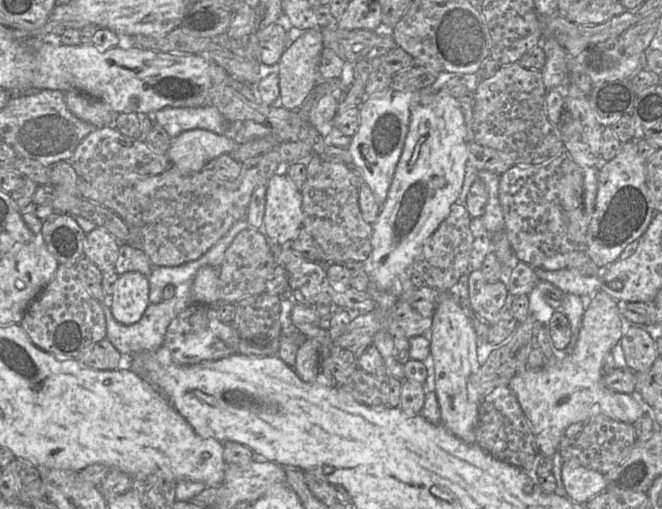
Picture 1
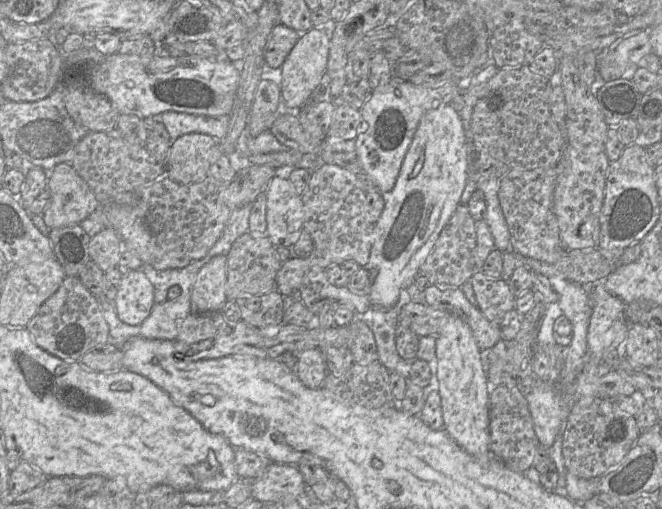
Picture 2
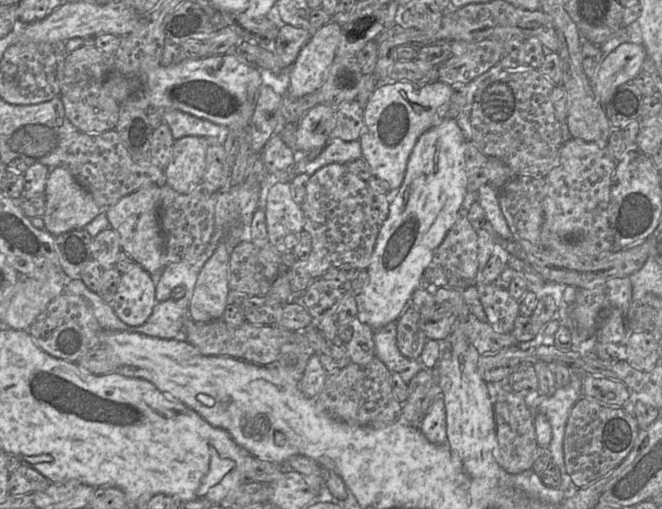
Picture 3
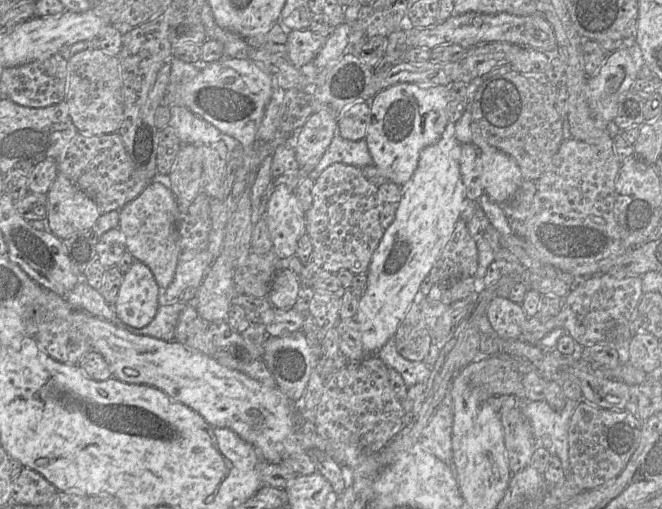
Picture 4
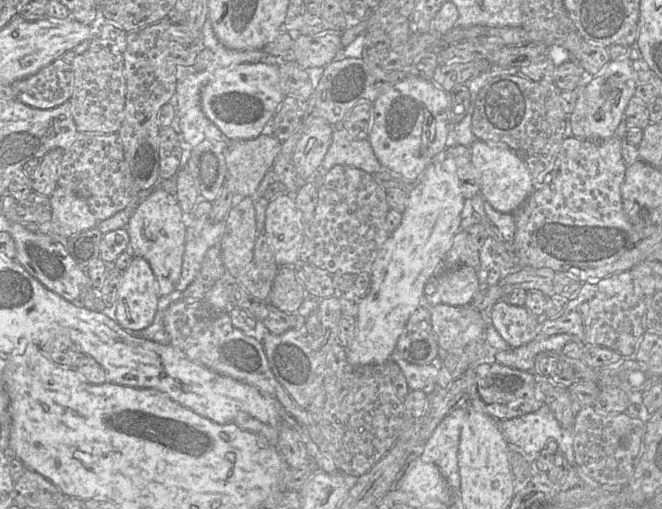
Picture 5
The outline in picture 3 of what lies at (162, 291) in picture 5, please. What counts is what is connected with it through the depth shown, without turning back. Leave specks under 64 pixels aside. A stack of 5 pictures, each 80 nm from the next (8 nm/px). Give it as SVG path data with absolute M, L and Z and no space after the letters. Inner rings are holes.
M149 184L131 194L122 197L116 204L102 211L105 212L110 227L120 235L120 245L137 264L150 275L159 274L166 264L164 239L158 219L160 185Z

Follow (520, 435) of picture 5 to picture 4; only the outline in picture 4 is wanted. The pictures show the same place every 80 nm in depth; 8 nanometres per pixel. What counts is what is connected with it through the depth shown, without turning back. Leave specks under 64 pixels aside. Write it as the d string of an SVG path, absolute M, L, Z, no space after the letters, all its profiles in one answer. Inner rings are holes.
M567 399L565 407L561 411L553 410L546 400L521 404L521 410L532 426L536 441L538 442L543 435L551 437L554 452L561 461L565 478L569 478L571 475L568 430L571 417L579 402Z

